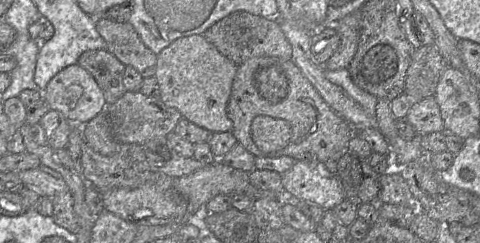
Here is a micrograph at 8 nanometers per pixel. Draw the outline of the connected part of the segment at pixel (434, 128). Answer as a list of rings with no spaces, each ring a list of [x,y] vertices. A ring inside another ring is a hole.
[[[434,97],[416,101],[408,111],[406,119],[417,132],[417,137],[445,132],[440,108]]]

